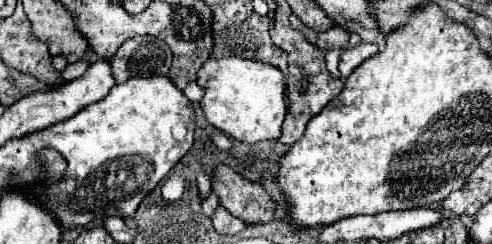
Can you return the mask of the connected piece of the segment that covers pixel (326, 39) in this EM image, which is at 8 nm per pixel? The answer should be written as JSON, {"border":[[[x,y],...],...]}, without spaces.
{"border":[[[329,29],[323,33],[317,33],[317,45],[325,45],[325,49],[333,49],[333,47],[349,47],[349,31],[345,29]]]}

